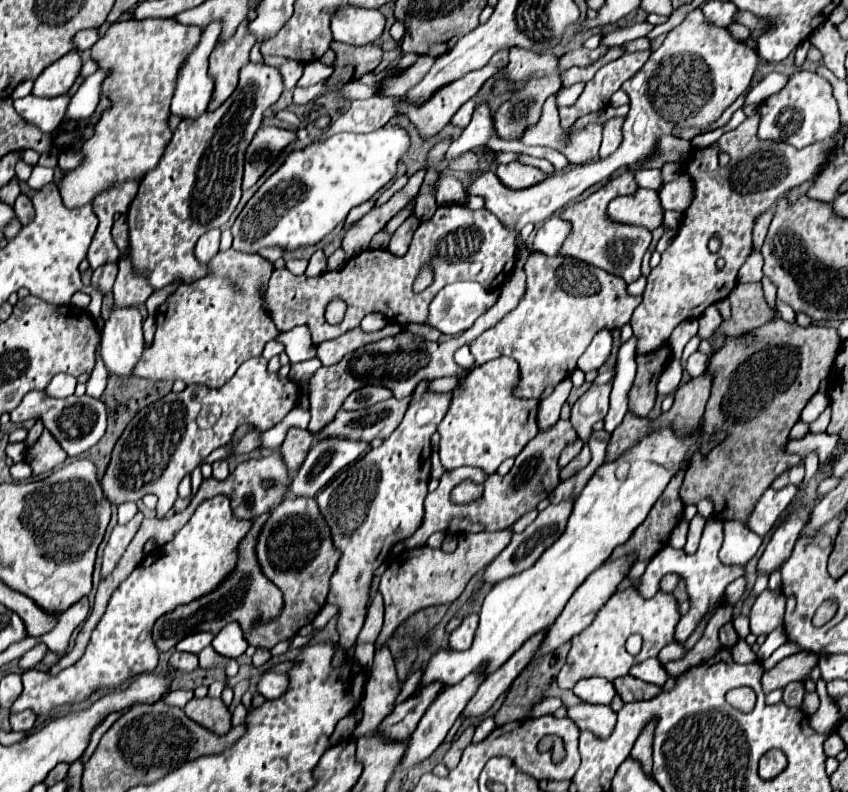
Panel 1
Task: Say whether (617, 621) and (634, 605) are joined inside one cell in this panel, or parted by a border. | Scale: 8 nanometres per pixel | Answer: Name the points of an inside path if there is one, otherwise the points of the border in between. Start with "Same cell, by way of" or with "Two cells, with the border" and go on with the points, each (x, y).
Same cell, by way of (625, 611)

